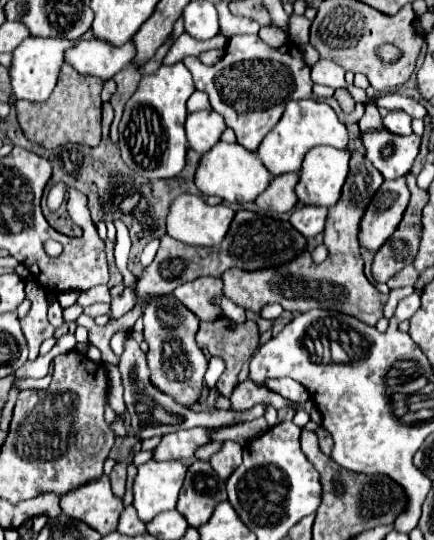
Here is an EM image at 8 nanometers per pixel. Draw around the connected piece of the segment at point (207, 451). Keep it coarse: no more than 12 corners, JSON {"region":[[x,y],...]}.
{"region":[[208,443],[196,451],[196,459],[208,461],[222,443]]}

